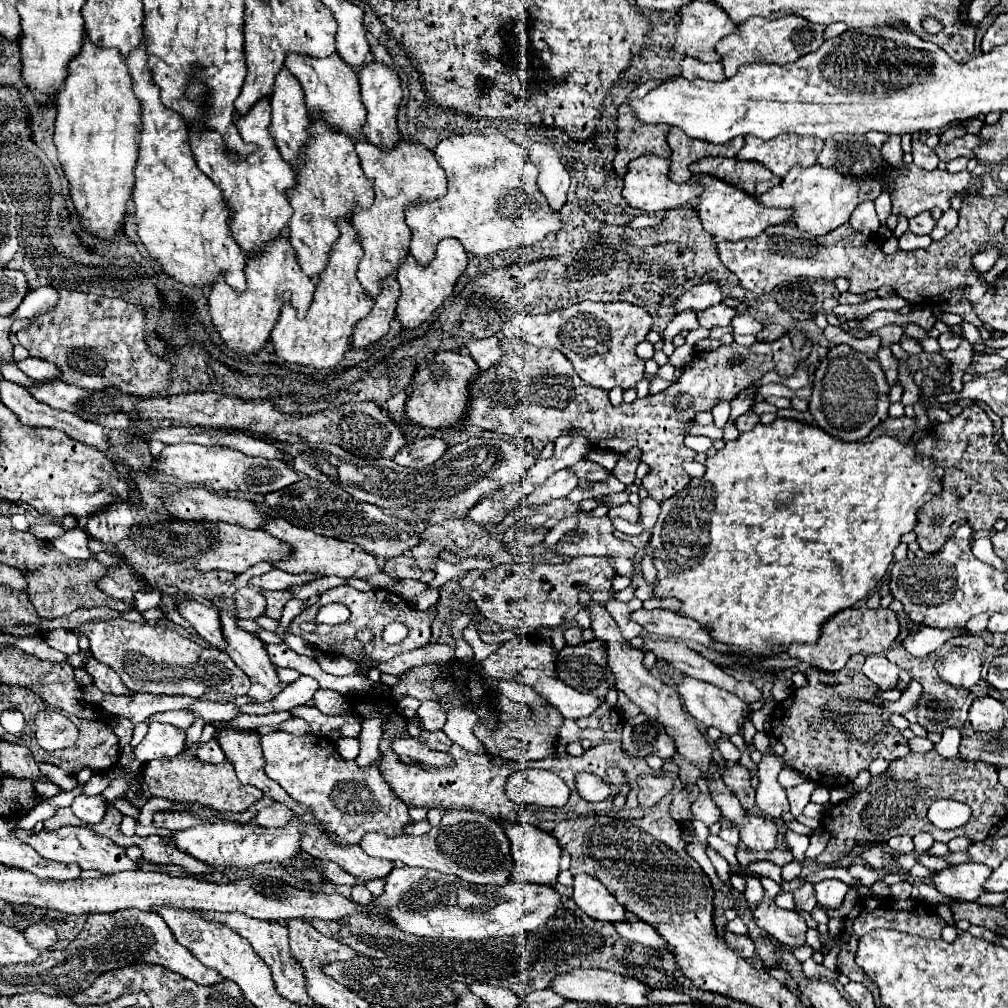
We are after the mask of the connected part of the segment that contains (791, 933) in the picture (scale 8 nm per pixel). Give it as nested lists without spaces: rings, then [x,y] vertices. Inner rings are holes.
[[[762,900],[752,910],[754,922],[780,944],[798,948],[806,944],[806,922],[796,910],[782,910],[772,900]]]

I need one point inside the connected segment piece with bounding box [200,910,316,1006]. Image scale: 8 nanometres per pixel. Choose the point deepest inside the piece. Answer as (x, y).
(269, 939)

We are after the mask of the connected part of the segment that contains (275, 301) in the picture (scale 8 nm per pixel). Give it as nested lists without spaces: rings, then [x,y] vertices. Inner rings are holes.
[[[278,236],[270,242],[266,242],[266,248],[260,254],[248,256],[244,274],[246,274],[244,292],[230,288],[224,282],[224,276],[220,274],[220,276],[216,276],[216,280],[212,284],[214,288],[210,288],[210,296],[208,296],[212,324],[220,332],[222,340],[230,348],[234,348],[238,354],[258,352],[266,344],[266,340],[270,338],[270,332],[278,320],[280,308],[284,304],[282,302],[284,292],[292,294],[292,304],[298,310],[298,316],[304,316],[306,308],[310,306],[314,288],[316,288],[312,278],[308,278],[302,272],[298,260],[296,260],[296,252],[294,252],[290,240],[284,236]]]

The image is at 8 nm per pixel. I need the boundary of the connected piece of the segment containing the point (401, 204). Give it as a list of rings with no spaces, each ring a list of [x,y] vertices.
[[[400,134],[398,144],[392,150],[380,150],[370,142],[356,142],[356,152],[360,156],[360,164],[368,178],[374,180],[374,204],[370,208],[354,208],[352,226],[360,232],[364,258],[358,264],[358,280],[362,288],[376,296],[380,290],[380,282],[384,276],[394,274],[400,258],[406,256],[410,242],[410,228],[404,222],[404,208],[416,200],[434,200],[446,194],[446,174],[438,164],[432,150],[414,142],[410,136]]]

